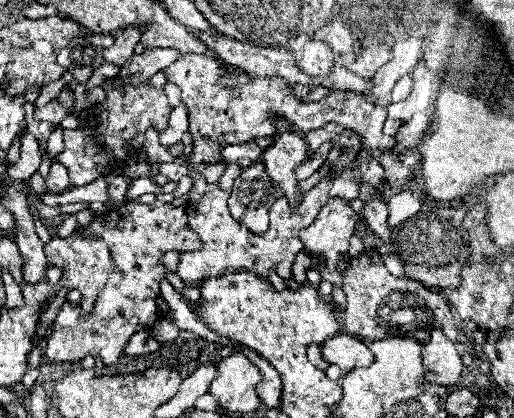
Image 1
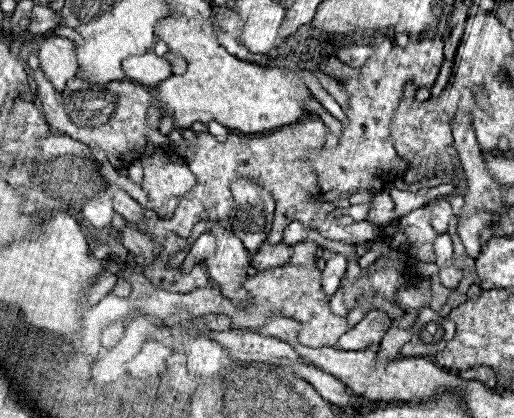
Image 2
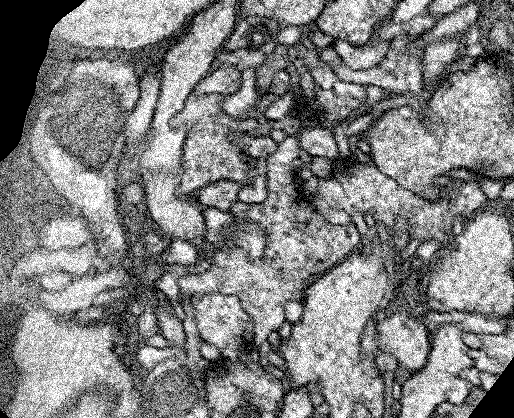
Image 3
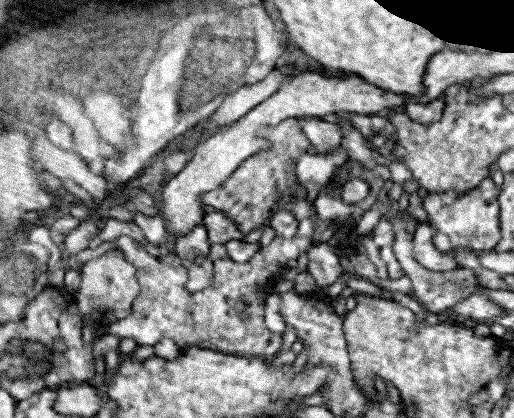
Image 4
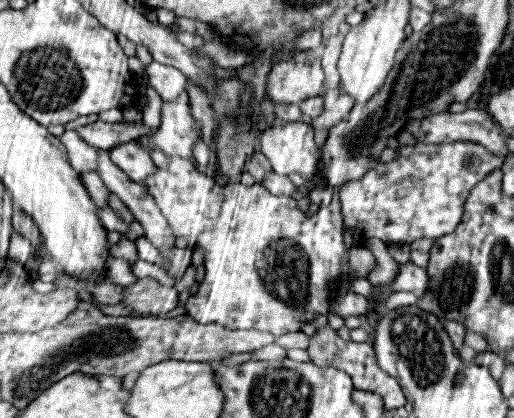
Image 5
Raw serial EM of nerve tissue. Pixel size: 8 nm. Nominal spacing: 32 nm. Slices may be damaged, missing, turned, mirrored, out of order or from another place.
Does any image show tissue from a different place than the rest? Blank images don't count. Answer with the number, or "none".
5

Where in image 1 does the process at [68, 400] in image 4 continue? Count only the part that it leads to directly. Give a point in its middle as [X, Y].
[344, 350]

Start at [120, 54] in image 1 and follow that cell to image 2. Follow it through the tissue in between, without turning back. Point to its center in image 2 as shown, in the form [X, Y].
[391, 343]

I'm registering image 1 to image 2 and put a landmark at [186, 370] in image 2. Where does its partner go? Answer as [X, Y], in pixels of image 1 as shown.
[335, 47]

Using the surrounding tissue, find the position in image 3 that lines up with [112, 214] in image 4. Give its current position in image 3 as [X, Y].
[153, 279]

